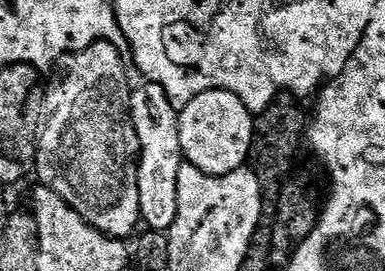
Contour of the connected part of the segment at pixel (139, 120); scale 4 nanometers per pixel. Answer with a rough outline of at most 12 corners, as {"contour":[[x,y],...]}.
{"contour":[[164,87],[130,94],[145,228],[176,223],[184,163]]}

